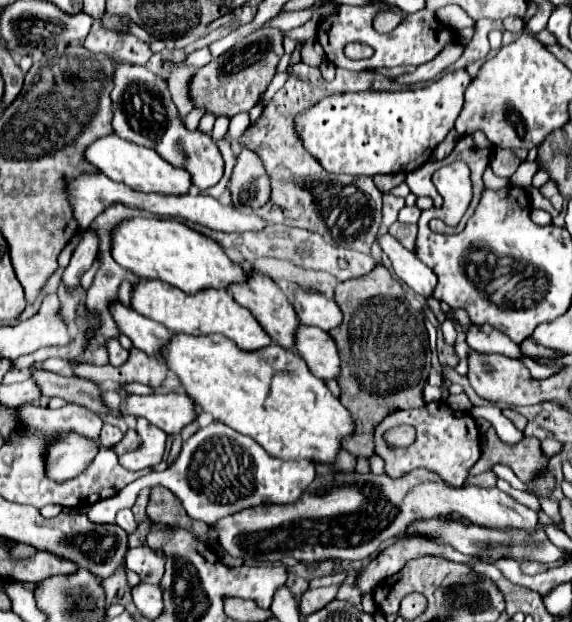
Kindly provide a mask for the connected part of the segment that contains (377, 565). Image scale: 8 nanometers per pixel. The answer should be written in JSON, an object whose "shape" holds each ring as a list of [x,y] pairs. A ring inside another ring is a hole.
{"shape":[[[398,536],[394,544],[384,548],[376,558],[370,560],[370,564],[358,574],[356,578],[356,588],[362,592],[372,592],[380,580],[386,576],[396,574],[408,560],[418,558],[418,556],[444,556],[454,562],[464,562],[464,564],[476,564],[480,562],[478,556],[466,556],[458,550],[454,550],[448,544],[436,544],[434,540],[424,540],[422,536]]]}

